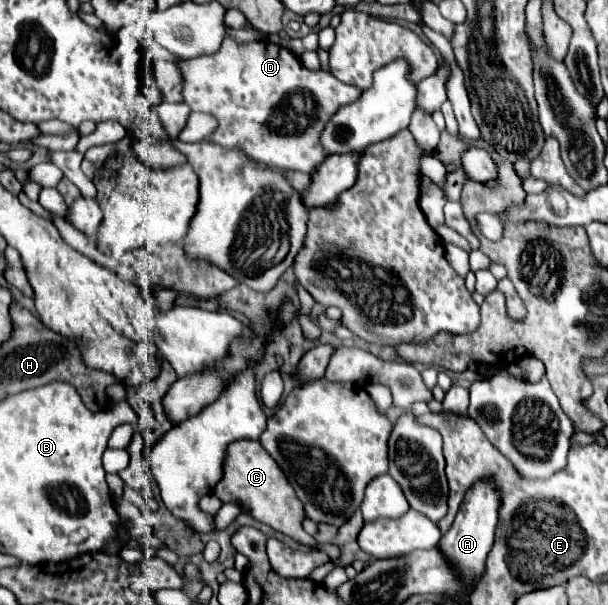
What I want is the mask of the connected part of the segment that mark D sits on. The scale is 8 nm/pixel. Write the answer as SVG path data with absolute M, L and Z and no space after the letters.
M230 35L224 37L222 47L212 55L202 55L194 59L174 61L182 73L182 101L192 109L206 115L212 115L218 121L216 131L208 141L224 145L224 149L240 149L246 157L266 167L294 169L310 173L324 159L326 153L318 143L318 135L324 129L330 115L340 107L348 105L360 97L360 89L346 85L336 77L320 71L308 71L292 51L272 41L254 41L238 43Z

